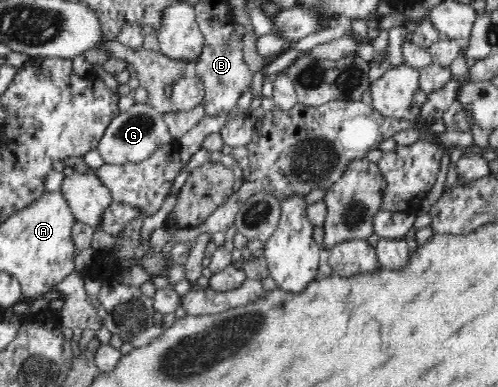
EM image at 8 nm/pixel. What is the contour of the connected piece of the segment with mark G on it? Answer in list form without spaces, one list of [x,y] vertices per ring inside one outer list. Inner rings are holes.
[[[149,102],[134,103],[122,114],[116,114],[109,122],[95,149],[98,150],[98,154],[102,156],[103,162],[106,164],[135,164],[148,158],[159,146],[172,140],[162,113],[154,109]]]

